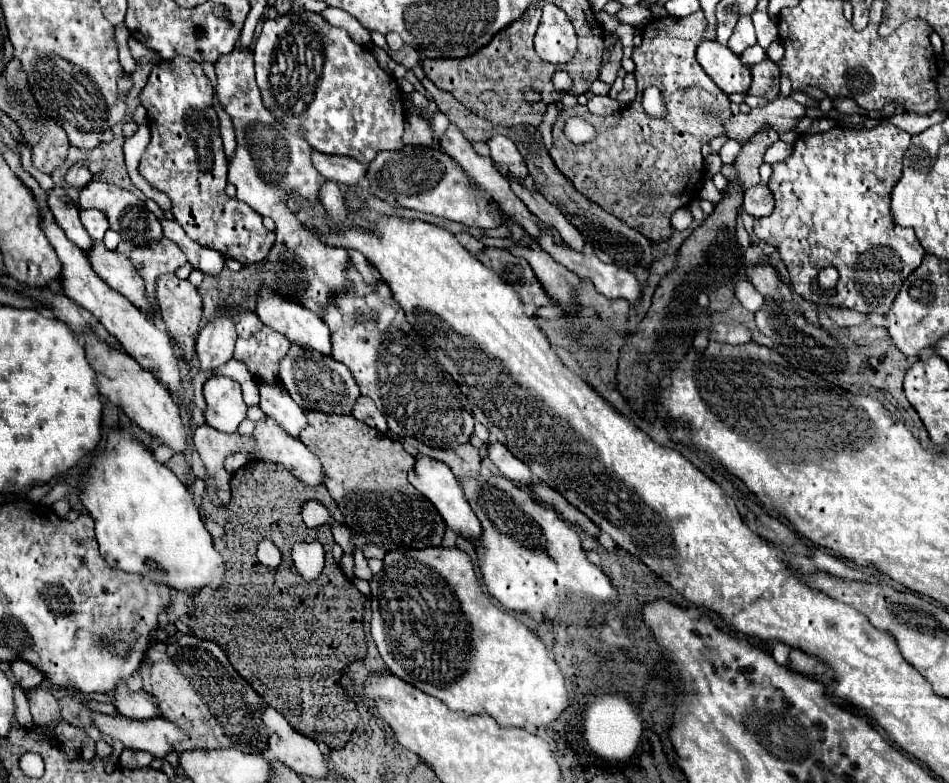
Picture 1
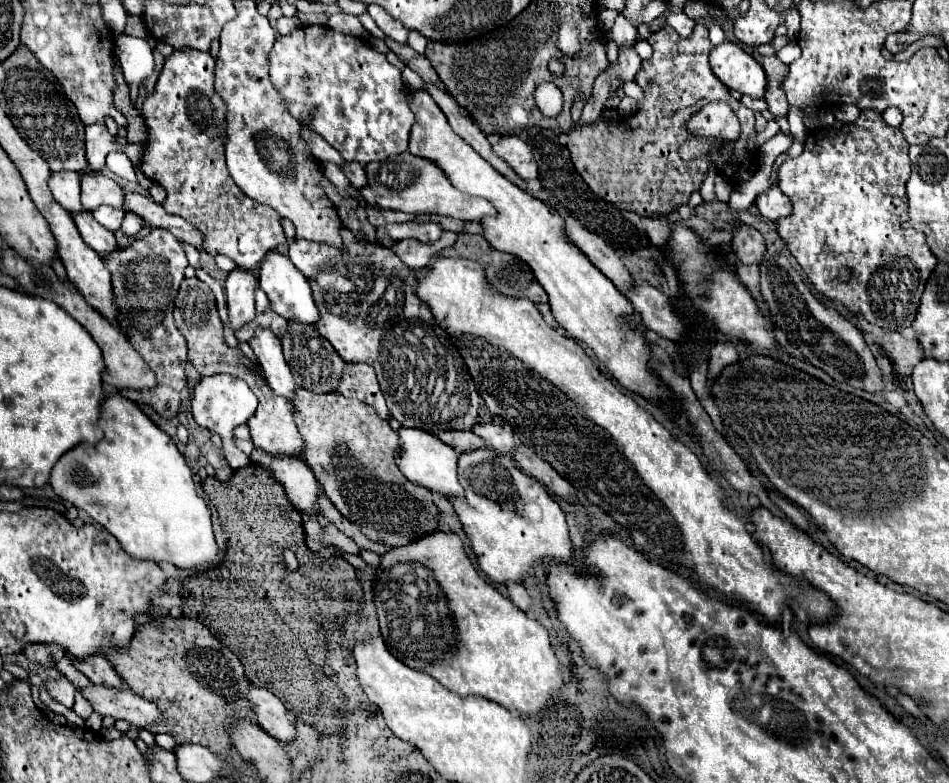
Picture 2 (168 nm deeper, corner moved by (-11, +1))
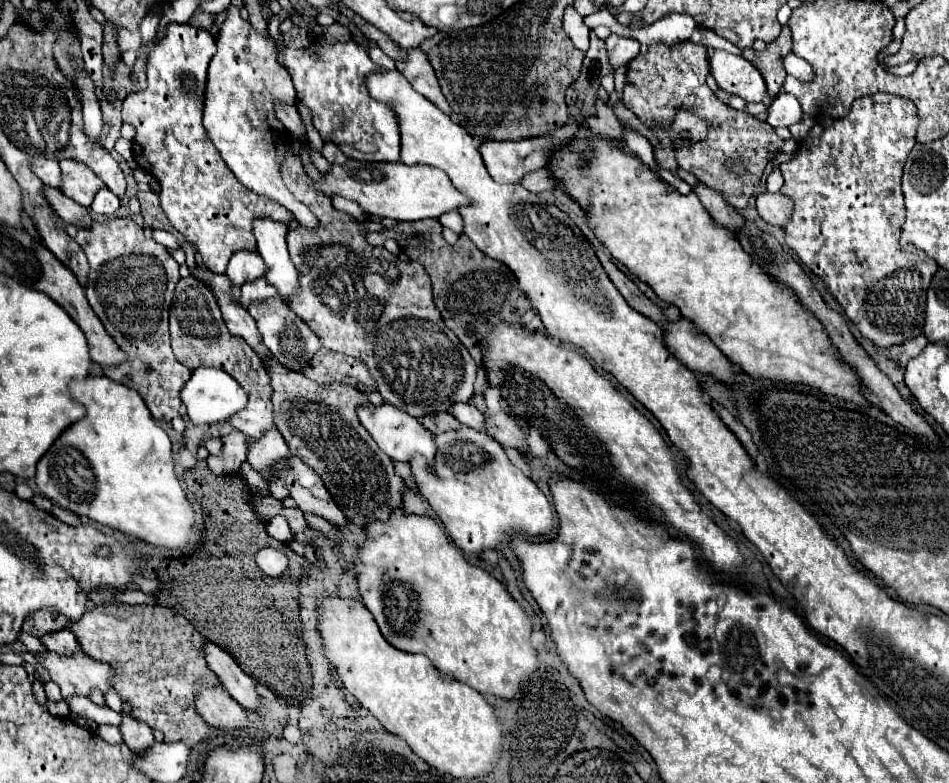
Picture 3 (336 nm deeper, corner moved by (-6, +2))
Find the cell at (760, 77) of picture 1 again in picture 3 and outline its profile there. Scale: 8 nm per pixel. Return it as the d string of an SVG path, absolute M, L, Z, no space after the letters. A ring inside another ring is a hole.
M787 25L781 27L781 33L773 43L767 43L765 51L761 51L761 53L753 51L753 49L743 51L743 57L747 61L751 61L763 75L769 97L775 97L781 91L781 85L787 77L783 63L781 63L787 53L791 53L791 29Z

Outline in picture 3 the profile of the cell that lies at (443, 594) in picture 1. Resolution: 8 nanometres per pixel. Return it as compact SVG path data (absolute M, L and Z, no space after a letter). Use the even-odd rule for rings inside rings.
M405 509L401 511L393 511L393 519L389 519L389 523L371 523L367 529L365 529L365 541L357 553L357 559L355 559L355 577L357 577L357 583L359 583L359 593L363 597L363 603L365 607L373 613L383 637L397 649L401 651L409 651L409 653L425 653L433 665L443 673L443 675L451 675L455 677L457 681L463 681L467 685L471 685L473 689L477 689L479 693L489 693L489 695L495 695L495 697L503 697L503 699L513 699L517 693L515 693L515 687L521 687L523 685L523 679L525 677L531 677L537 669L537 653L535 649L531 647L529 643L529 635L531 635L531 621L527 617L527 613L519 607L517 601L513 601L509 597L509 593L505 591L505 587L493 577L489 575L485 569L481 567L475 567L471 563L465 561L463 553L447 539L445 531L431 519L431 517L425 517L425 515L415 515L415 513L407 513Z

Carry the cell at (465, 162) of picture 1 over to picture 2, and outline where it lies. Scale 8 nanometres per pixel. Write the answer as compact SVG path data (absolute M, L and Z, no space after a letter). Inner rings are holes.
M564 220L564 232L566 238L570 240L570 244L574 244L578 250L584 252L584 256L602 272L606 274L616 288L628 288L630 286L630 272L626 270L626 266L622 264L622 260L616 256L614 248L610 248L602 238L594 236L592 232L588 232L586 228L582 228L576 220Z

